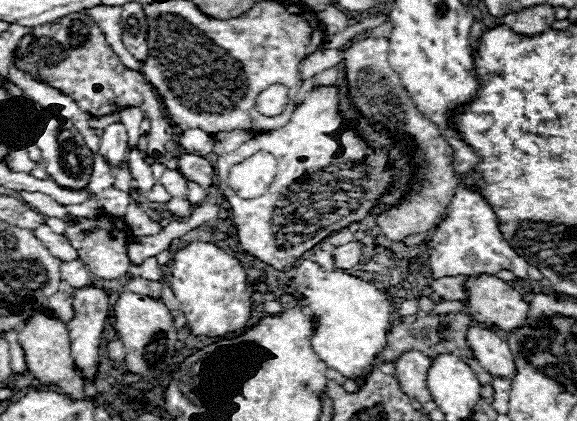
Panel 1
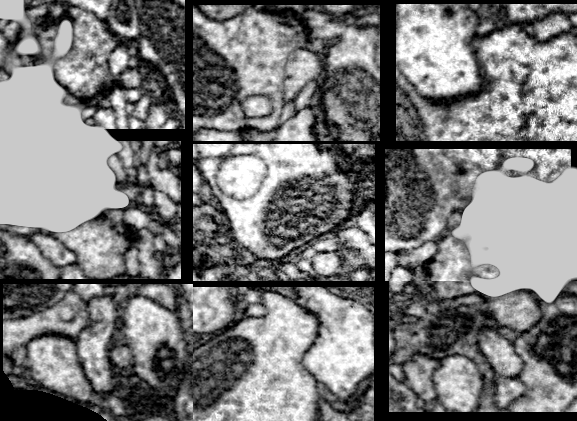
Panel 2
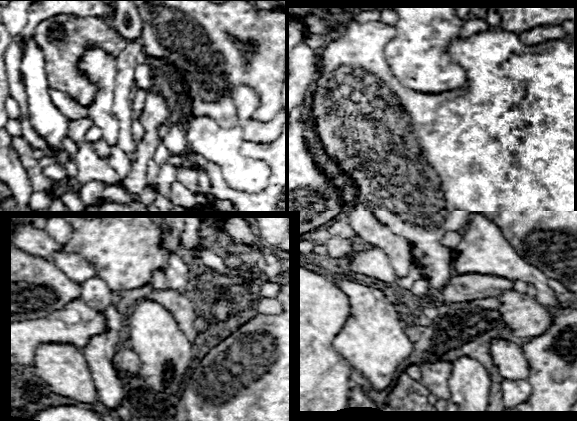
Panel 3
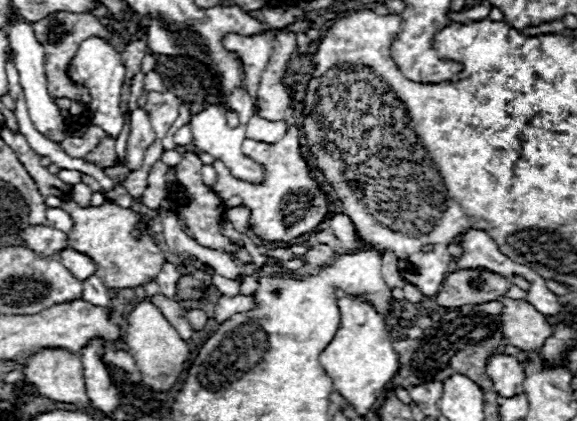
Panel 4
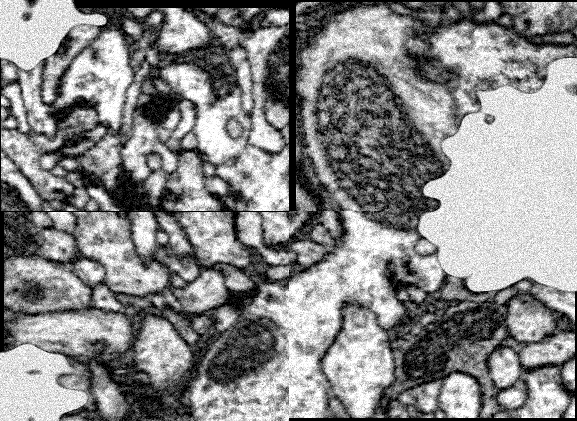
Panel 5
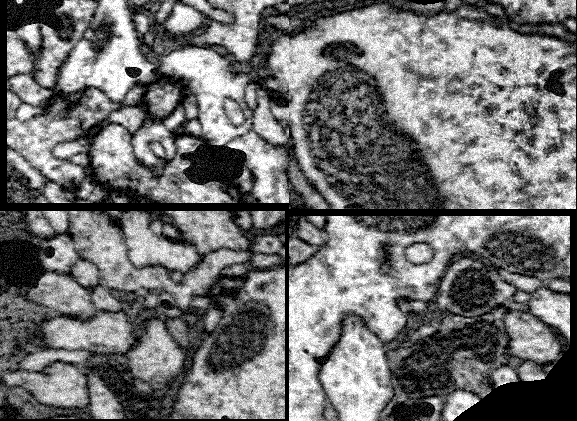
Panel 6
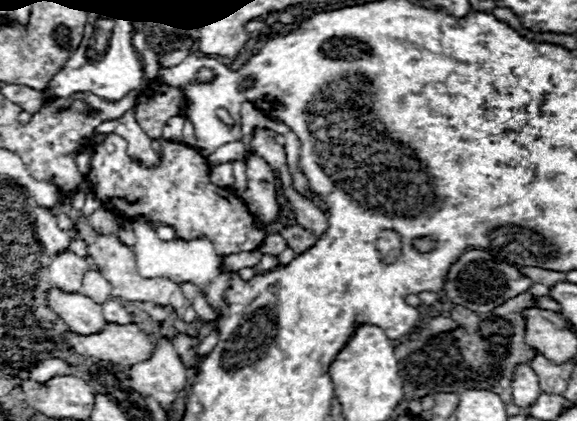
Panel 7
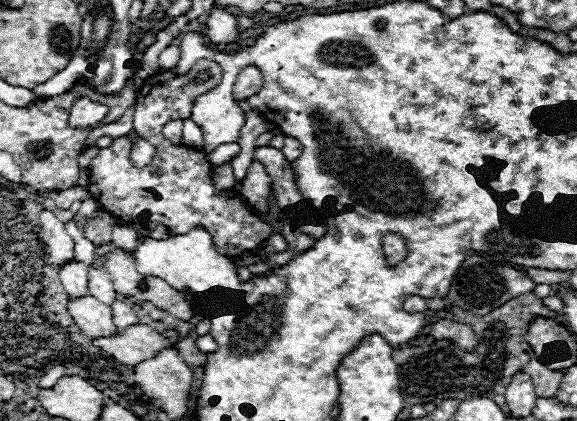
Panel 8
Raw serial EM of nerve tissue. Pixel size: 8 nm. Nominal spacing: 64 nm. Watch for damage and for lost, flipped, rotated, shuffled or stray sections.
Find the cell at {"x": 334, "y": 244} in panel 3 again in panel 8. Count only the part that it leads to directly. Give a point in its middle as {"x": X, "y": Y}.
{"x": 297, "y": 242}

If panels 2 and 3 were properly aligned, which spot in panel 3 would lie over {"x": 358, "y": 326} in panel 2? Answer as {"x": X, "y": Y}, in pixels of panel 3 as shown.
{"x": 383, "y": 310}

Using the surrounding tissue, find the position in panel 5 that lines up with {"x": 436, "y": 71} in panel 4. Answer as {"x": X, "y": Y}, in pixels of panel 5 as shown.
{"x": 443, "y": 73}

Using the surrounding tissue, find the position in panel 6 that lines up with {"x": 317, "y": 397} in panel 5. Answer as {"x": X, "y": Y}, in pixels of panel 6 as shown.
{"x": 312, "y": 402}

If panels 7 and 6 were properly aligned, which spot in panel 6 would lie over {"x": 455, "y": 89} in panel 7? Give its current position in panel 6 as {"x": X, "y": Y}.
{"x": 448, "y": 88}

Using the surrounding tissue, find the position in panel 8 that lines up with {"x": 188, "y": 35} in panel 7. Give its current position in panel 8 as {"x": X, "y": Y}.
{"x": 189, "y": 31}

